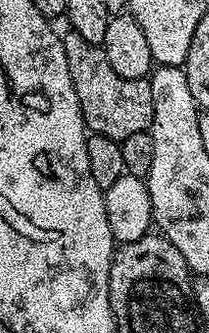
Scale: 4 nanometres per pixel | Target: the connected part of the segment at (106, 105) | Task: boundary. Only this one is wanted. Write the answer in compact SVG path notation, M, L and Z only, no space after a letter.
M72 30L62 36L62 45L64 58L68 58L68 74L72 74L72 86L76 86L76 98L80 102L82 117L93 135L121 142L132 134L150 131L154 115L149 79L120 78L120 74L112 70L102 47L84 42L84 38Z

